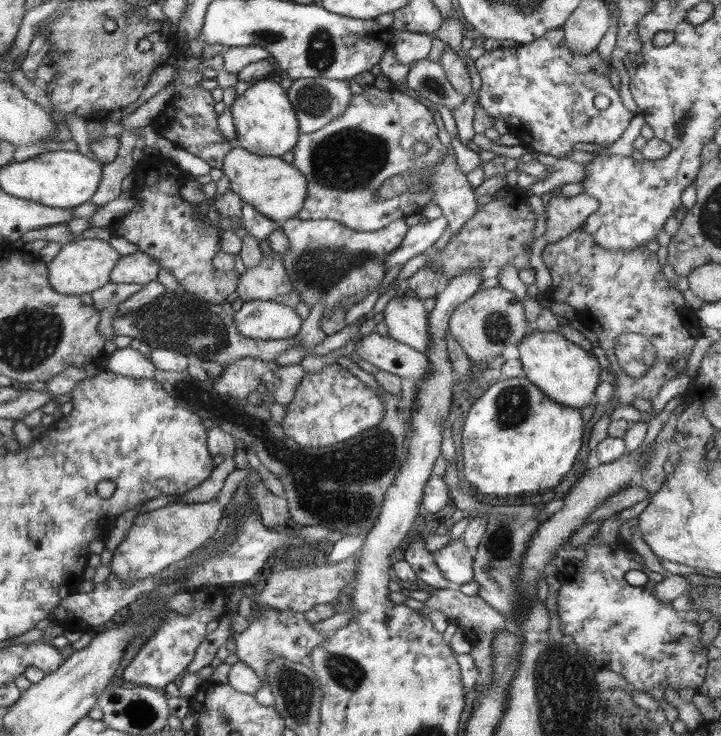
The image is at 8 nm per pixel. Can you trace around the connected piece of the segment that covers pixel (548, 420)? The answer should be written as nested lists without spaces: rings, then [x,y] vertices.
[[[526,377],[503,379],[488,387],[488,390],[472,403],[462,429],[461,474],[481,494],[495,494],[513,498],[523,493],[536,494],[554,488],[572,470],[576,454],[584,442],[584,420],[580,408],[570,408],[548,397]]]

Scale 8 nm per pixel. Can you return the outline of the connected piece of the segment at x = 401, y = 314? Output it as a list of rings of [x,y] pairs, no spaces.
[[[396,296],[384,308],[382,323],[386,324],[394,340],[426,353],[432,346],[432,337],[428,331],[429,313],[424,303],[422,299]]]

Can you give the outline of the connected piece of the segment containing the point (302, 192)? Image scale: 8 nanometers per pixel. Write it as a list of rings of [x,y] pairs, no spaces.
[[[234,147],[223,159],[223,175],[230,179],[229,188],[240,195],[243,203],[252,205],[258,212],[276,223],[285,218],[294,218],[307,200],[307,177],[304,172],[279,156],[258,156],[248,149]]]

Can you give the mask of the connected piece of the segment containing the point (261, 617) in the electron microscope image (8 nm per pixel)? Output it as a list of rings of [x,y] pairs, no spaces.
[[[264,607],[254,614],[256,615],[256,620],[250,622],[243,632],[236,632],[232,636],[236,644],[238,659],[252,667],[252,670],[256,671],[256,675],[262,681],[260,690],[254,694],[255,700],[259,704],[274,707],[275,696],[272,690],[270,690],[270,686],[268,686],[268,680],[266,680],[266,663],[272,657],[276,657],[276,655],[282,655],[292,662],[300,663],[304,656],[310,656],[312,649],[316,649],[316,646],[320,645],[322,641],[326,641],[328,635],[316,630],[314,624],[307,620],[306,614],[302,612]]]

